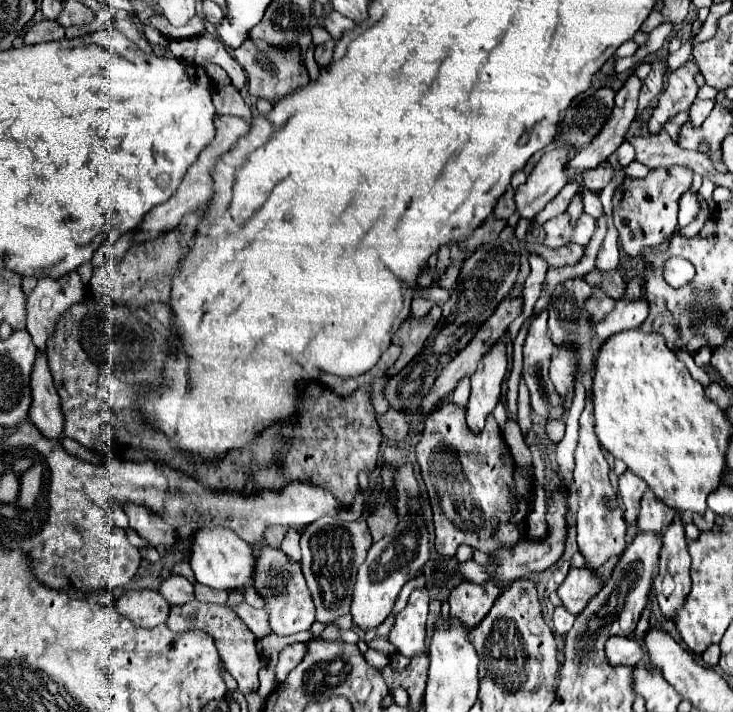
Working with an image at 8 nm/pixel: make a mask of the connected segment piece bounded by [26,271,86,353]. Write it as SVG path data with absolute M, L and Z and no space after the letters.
M76 271L68 273L68 275L62 275L58 279L52 279L52 277L40 277L36 287L28 293L26 297L26 331L30 333L32 337L32 343L42 351L46 353L46 341L48 337L52 335L54 331L54 323L60 319L60 315L74 303L78 303L78 299L82 301L84 299L84 285L80 283L80 275Z

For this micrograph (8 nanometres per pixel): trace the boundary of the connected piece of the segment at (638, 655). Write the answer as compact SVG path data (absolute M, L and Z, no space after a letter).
M610 637L606 641L606 657L608 657L608 661L612 665L636 667L638 661L642 659L642 655L644 655L644 649L634 639L628 639L628 637Z

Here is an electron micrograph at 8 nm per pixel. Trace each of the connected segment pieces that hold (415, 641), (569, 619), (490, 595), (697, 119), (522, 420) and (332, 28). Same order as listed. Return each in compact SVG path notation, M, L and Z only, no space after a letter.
M414 589L404 611L396 615L390 631L390 643L398 647L404 657L414 657L426 651L426 619L428 619L428 591Z
M556 607L554 615L552 615L552 623L558 635L566 635L574 623L574 615L570 615L564 607Z
M462 583L450 593L450 615L454 619L460 619L464 627L474 629L490 613L490 607L500 593L502 591L494 583Z
M696 99L694 107L690 107L690 111L688 111L690 123L694 123L694 127L700 127L704 123L704 119L708 117L708 113L712 111L712 107L714 107L714 99L710 99L710 101Z
M522 375L519 383L517 417L522 436L525 439L527 433L531 428L532 421L531 421L530 394Z
M328 11L324 17L322 17L322 27L326 31L330 31L332 39L340 39L342 37L342 31L348 31L354 27L354 23L350 19L346 19L344 15L340 15L338 11Z

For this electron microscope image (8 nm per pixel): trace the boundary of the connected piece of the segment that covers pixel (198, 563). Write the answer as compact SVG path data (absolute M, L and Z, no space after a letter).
M212 527L212 529L202 529L196 533L192 539L192 555L190 555L190 567L196 575L196 581L218 591L236 591L236 589L246 589L252 585L254 579L254 567L256 567L256 555L254 549L238 539L234 531L224 529L224 527Z

